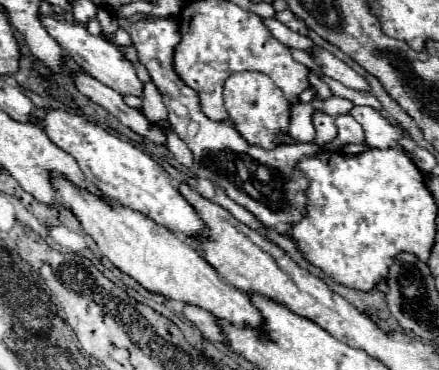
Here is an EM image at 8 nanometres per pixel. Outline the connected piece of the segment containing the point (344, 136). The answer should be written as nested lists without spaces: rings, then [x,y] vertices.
[[[338,115],[336,117],[336,127],[338,127],[338,135],[332,143],[324,145],[324,149],[336,151],[346,143],[362,143],[364,141],[364,131],[362,125],[352,117],[352,115]]]

